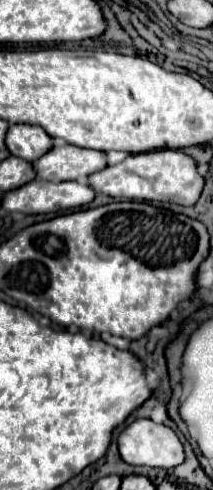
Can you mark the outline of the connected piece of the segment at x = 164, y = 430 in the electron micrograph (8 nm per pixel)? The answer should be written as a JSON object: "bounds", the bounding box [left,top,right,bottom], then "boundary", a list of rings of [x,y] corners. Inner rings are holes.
{"bounds":[119,419,185,469],"boundary":[[[137,419],[119,435],[119,453],[129,465],[173,469],[185,461],[177,433],[151,419]]]}

